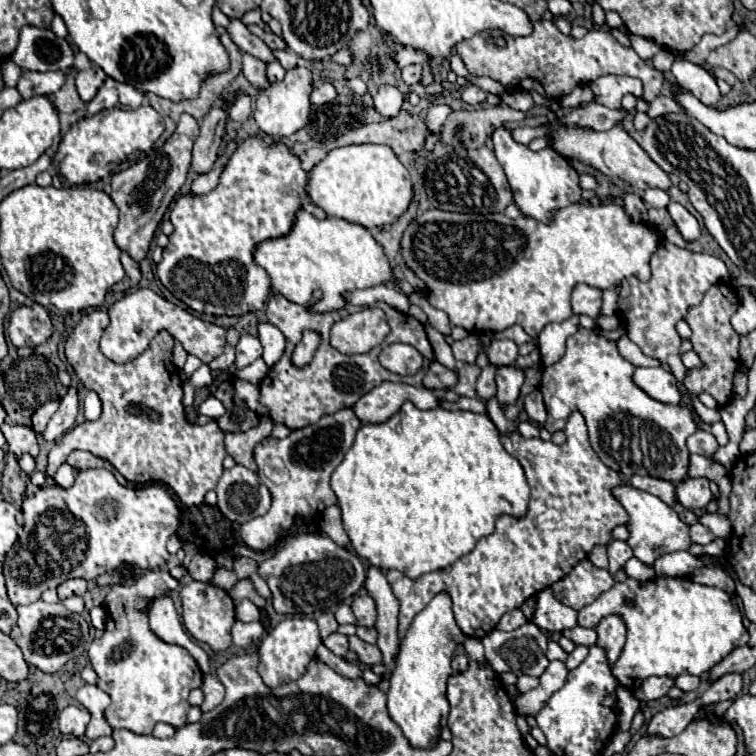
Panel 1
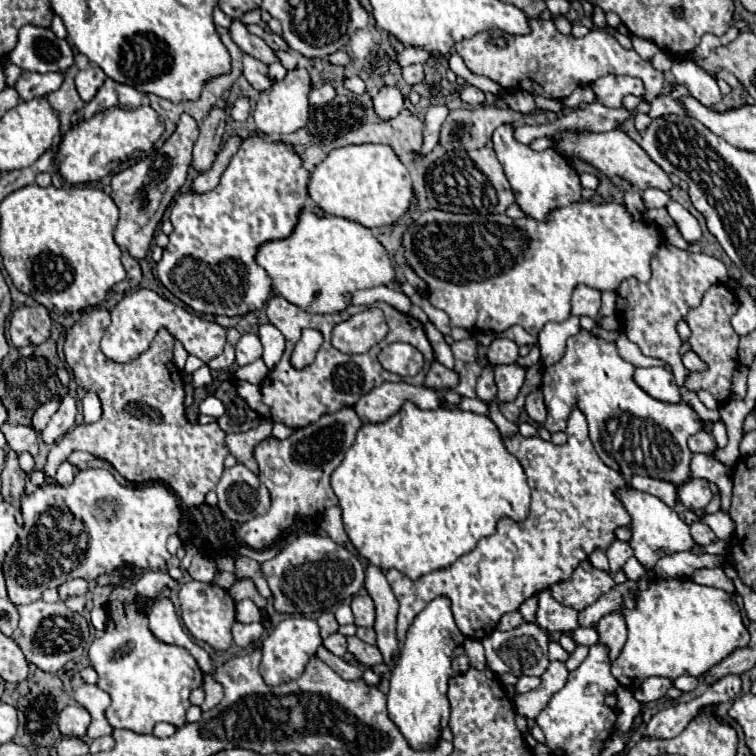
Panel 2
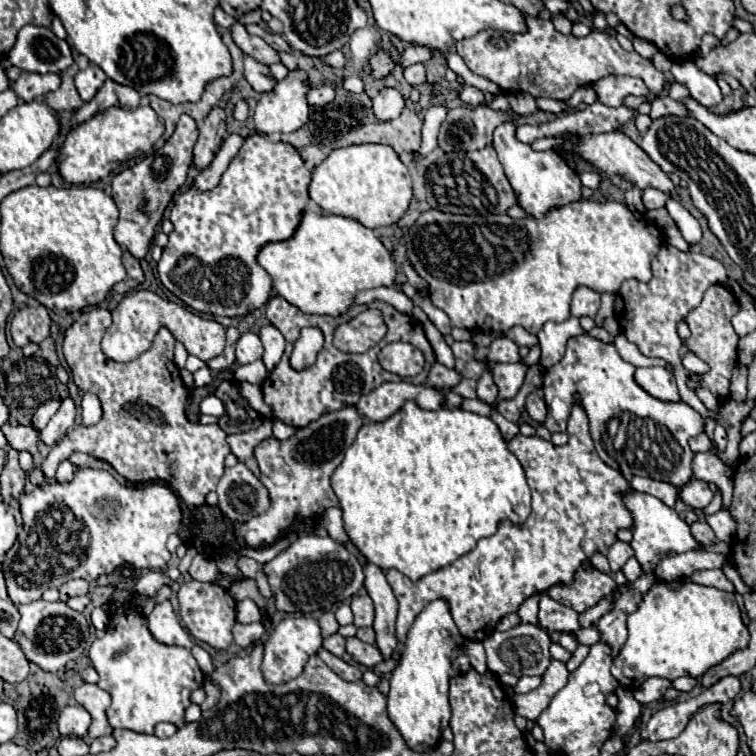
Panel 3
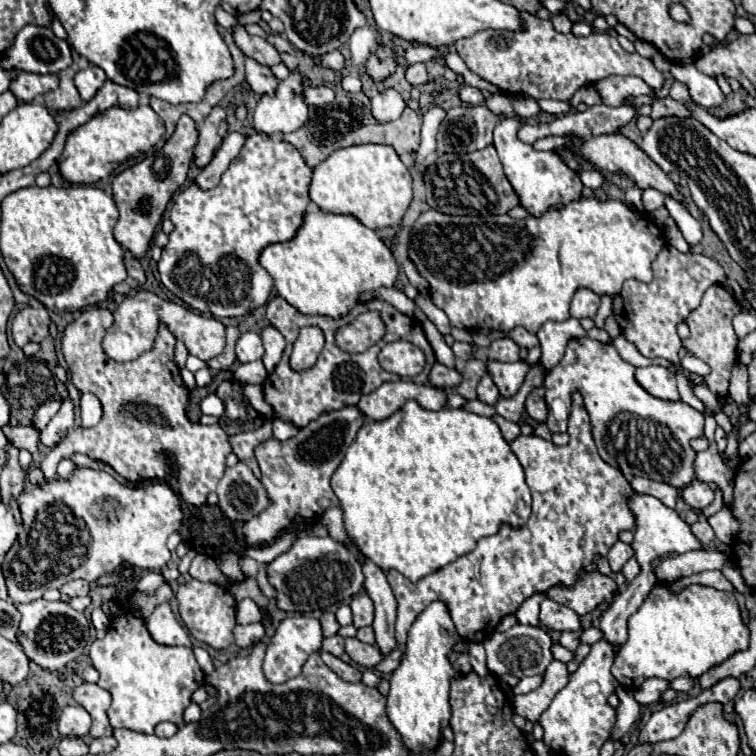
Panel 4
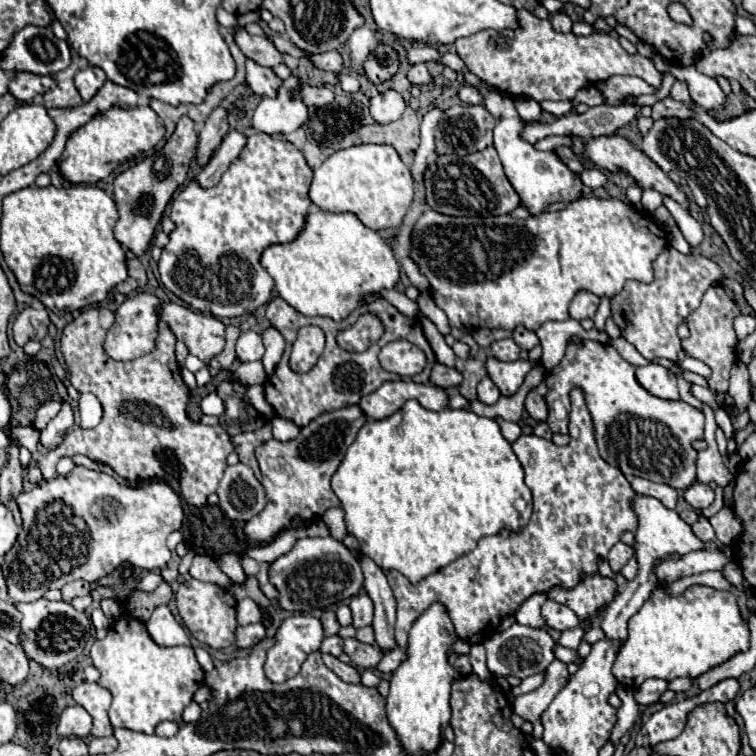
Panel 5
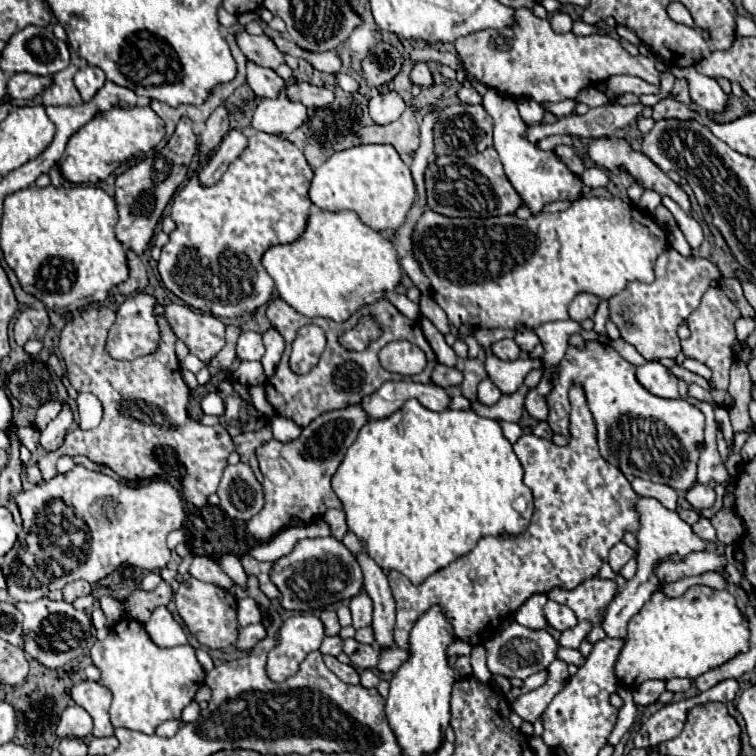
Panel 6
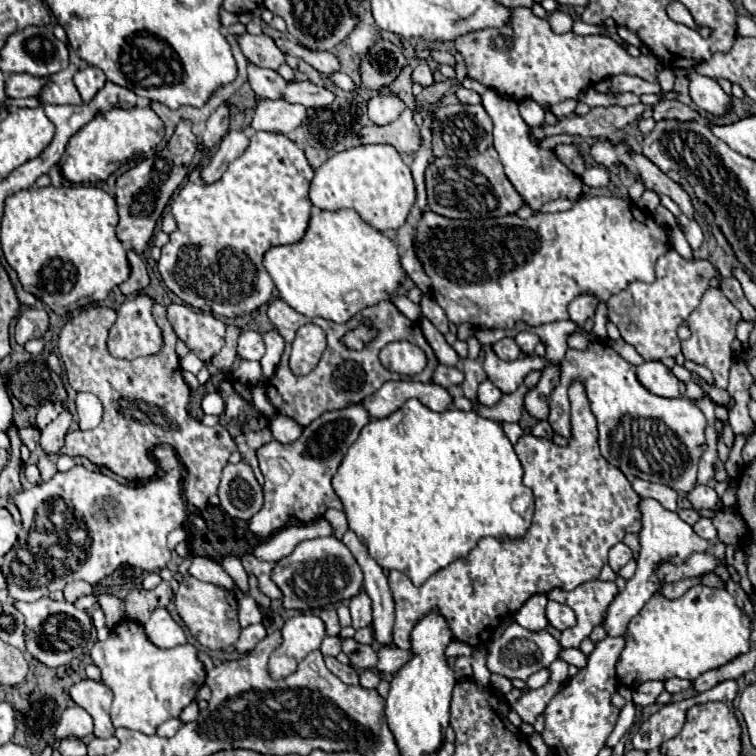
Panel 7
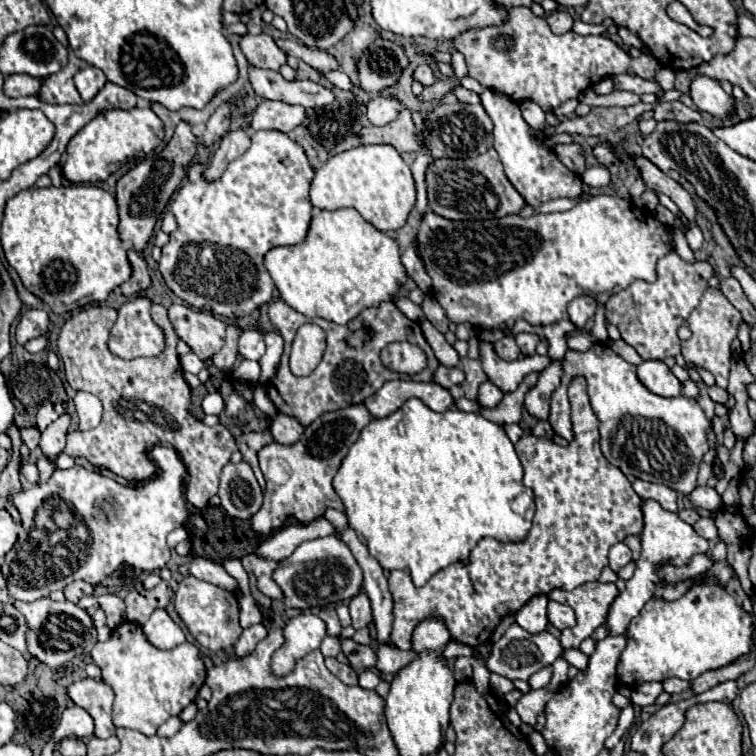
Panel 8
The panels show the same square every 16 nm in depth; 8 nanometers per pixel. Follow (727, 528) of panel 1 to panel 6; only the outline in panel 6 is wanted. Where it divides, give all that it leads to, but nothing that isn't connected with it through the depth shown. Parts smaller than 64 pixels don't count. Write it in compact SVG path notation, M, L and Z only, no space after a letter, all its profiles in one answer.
M724 506L718 514L714 514L710 518L714 530L716 530L716 538L722 544L736 544L736 540L740 540L740 536L744 534L744 526L740 524L740 518L732 512L732 508Z

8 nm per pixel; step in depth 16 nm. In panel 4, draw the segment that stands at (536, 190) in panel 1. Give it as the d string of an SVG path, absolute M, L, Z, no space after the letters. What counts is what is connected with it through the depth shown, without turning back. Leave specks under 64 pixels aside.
M498 92L498 94L490 94L490 98L486 100L486 106L496 112L496 114L504 114L506 120L502 120L496 128L494 128L494 148L498 152L498 158L504 166L504 172L506 172L506 178L510 180L514 192L518 194L518 200L520 200L520 206L530 214L530 216L536 216L540 218L550 206L556 206L556 204L570 204L574 200L580 200L580 190L582 190L582 182L578 178L578 172L570 170L566 166L566 162L554 152L554 150L548 150L548 152L538 152L534 150L530 144L524 144L518 140L516 132L520 128L518 124L518 118L514 116L514 108L508 100L506 94Z

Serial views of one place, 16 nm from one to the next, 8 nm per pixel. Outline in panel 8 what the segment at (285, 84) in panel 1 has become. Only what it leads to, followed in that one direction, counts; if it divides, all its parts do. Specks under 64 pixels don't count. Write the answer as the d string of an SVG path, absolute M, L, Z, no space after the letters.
M262 100L252 116L254 130L278 130L288 134L306 118L304 106L292 106L282 100Z

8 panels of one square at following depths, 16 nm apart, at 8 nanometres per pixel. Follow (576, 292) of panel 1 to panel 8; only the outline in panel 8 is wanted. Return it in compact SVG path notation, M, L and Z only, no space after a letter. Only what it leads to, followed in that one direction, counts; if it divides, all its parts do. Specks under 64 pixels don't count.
M578 296L576 300L572 300L572 304L568 304L568 316L582 330L586 320L594 318L596 306L598 306L596 298L592 298L592 296Z

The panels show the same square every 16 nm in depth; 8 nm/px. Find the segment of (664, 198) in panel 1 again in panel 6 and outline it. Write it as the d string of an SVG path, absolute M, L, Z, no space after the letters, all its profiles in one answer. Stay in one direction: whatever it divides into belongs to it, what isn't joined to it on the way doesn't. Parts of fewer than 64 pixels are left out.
M644 190L642 194L642 200L640 200L640 206L646 210L646 212L654 212L658 206L662 204L662 196L654 190Z

